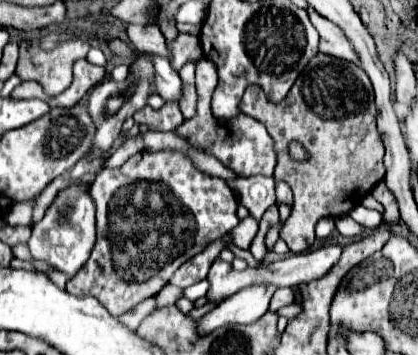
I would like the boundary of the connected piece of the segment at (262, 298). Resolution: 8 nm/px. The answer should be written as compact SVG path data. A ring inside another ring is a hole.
M255 284L219 302L213 310L201 316L197 332L211 334L213 330L227 324L253 324L269 308L269 300L277 288L267 284Z

